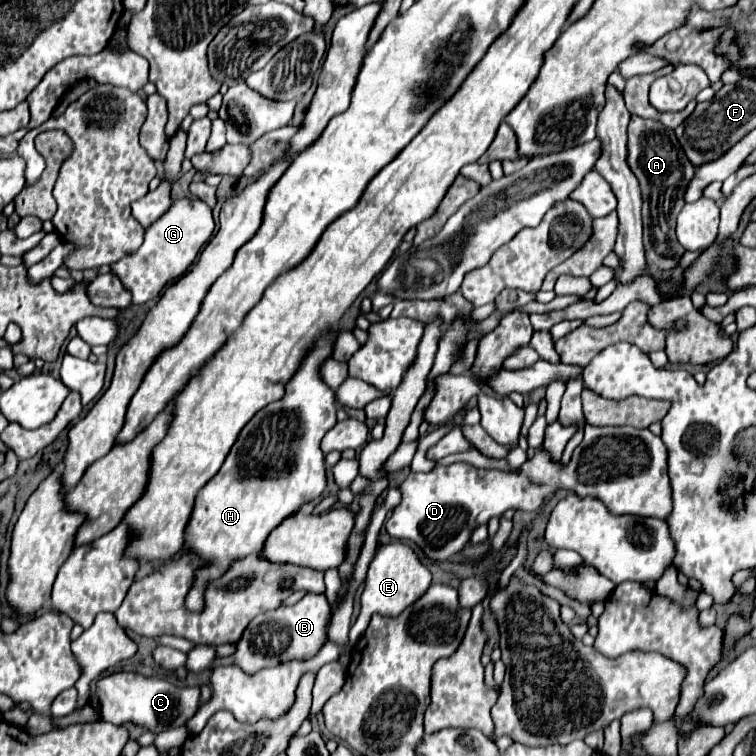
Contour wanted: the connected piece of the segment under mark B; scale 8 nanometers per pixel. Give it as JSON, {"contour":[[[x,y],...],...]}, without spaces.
{"contour":[[[308,592],[298,604],[272,610],[268,614],[256,616],[238,642],[238,650],[232,656],[232,662],[238,664],[246,674],[256,674],[262,668],[276,666],[288,660],[310,660],[314,658],[324,644],[328,642],[332,610],[324,594]]]}

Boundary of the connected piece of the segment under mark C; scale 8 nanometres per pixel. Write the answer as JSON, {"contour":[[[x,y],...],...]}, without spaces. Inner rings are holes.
{"contour":[[[114,672],[106,674],[96,684],[96,696],[100,702],[102,720],[112,724],[136,722],[152,732],[162,732],[166,726],[184,726],[184,722],[196,712],[200,688],[178,688],[164,678],[146,678],[134,672]]]}

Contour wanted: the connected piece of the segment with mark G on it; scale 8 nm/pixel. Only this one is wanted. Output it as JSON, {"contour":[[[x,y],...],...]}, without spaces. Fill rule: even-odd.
{"contour":[[[200,198],[174,200],[172,206],[146,230],[144,244],[130,256],[112,264],[112,272],[120,276],[128,290],[132,290],[132,302],[144,304],[158,296],[168,284],[172,284],[188,270],[200,248],[210,240],[212,232],[214,218],[210,206],[206,206]]]}

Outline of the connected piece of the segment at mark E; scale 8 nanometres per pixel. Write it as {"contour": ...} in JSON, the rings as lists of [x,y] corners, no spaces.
{"contour":[[[394,542],[394,544],[380,546],[380,550],[376,552],[374,560],[370,562],[370,568],[366,574],[366,584],[364,584],[364,592],[362,592],[362,612],[350,628],[350,646],[354,646],[360,640],[360,636],[364,634],[362,628],[368,626],[372,614],[378,612],[384,616],[398,616],[402,610],[412,606],[412,602],[416,602],[416,598],[420,598],[420,594],[424,594],[428,590],[430,580],[432,580],[432,576],[430,576],[428,568],[420,562],[418,554],[408,544]]]}

